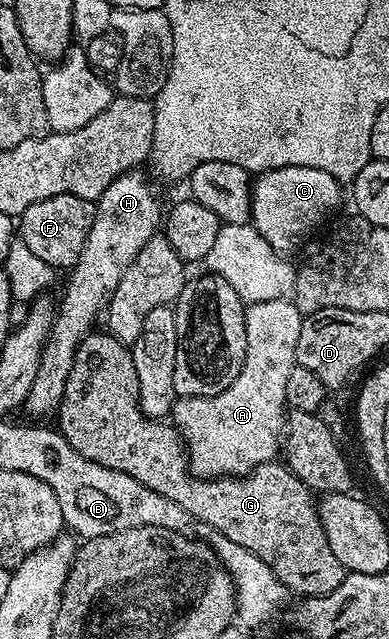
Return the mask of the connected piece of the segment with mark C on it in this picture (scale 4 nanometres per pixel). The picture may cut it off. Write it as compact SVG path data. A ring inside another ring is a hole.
M274 168L255 175L251 183L252 217L251 225L263 236L271 246L278 251L288 252L291 246L296 246L307 234L312 234L340 206L340 190L342 184L330 172L322 172L322 168Z

